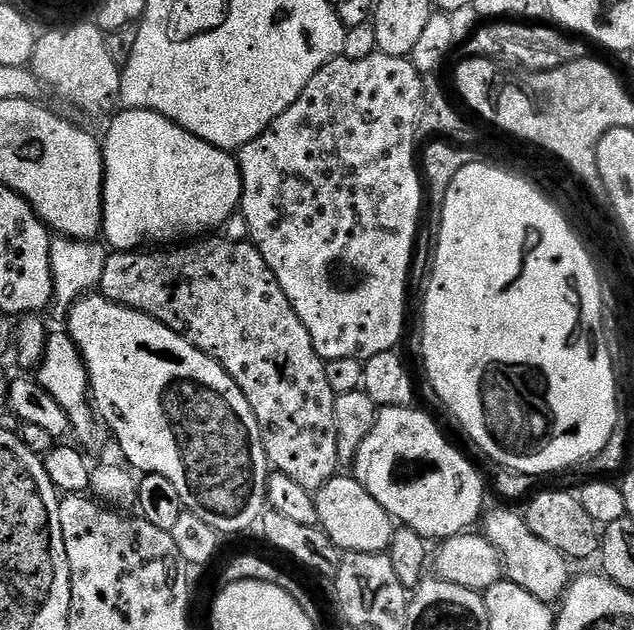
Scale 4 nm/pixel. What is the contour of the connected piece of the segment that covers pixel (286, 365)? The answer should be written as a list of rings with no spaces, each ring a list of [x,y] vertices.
[[[206,237],[173,249],[139,249],[107,254],[104,277],[100,277],[100,293],[113,303],[136,309],[180,333],[200,353],[215,359],[236,381],[240,393],[254,410],[262,426],[266,460],[274,471],[292,477],[311,493],[316,493],[340,471],[336,445],[335,395],[328,385],[326,363],[316,353],[304,321],[296,317],[296,309],[288,301],[284,289],[276,281],[264,257],[249,241],[233,243],[230,239]]]

